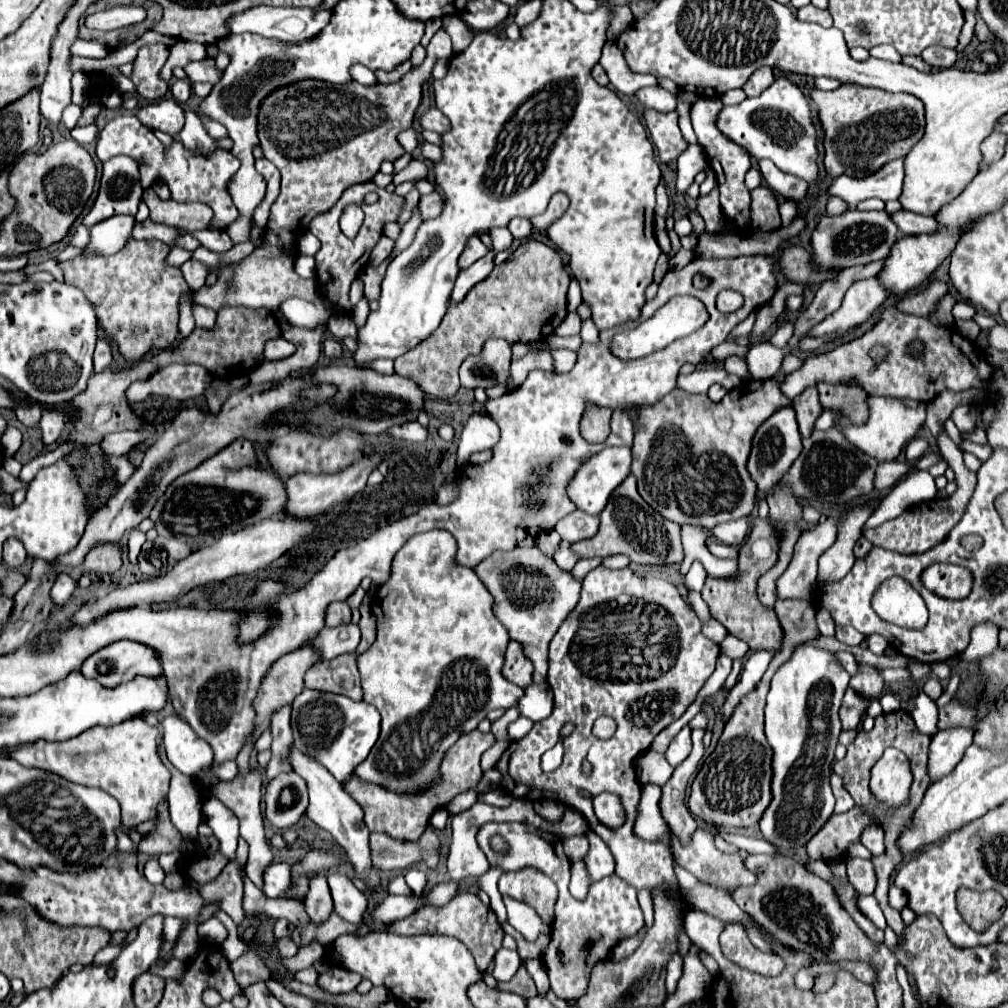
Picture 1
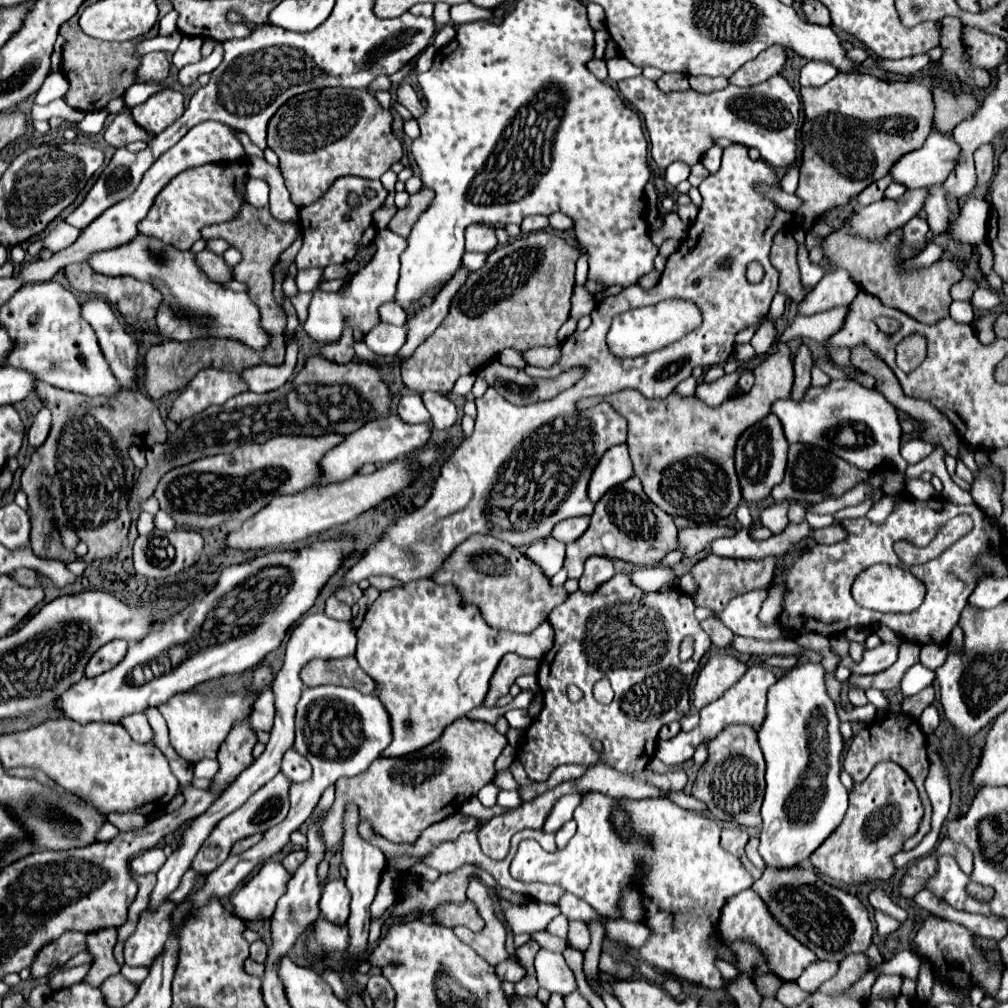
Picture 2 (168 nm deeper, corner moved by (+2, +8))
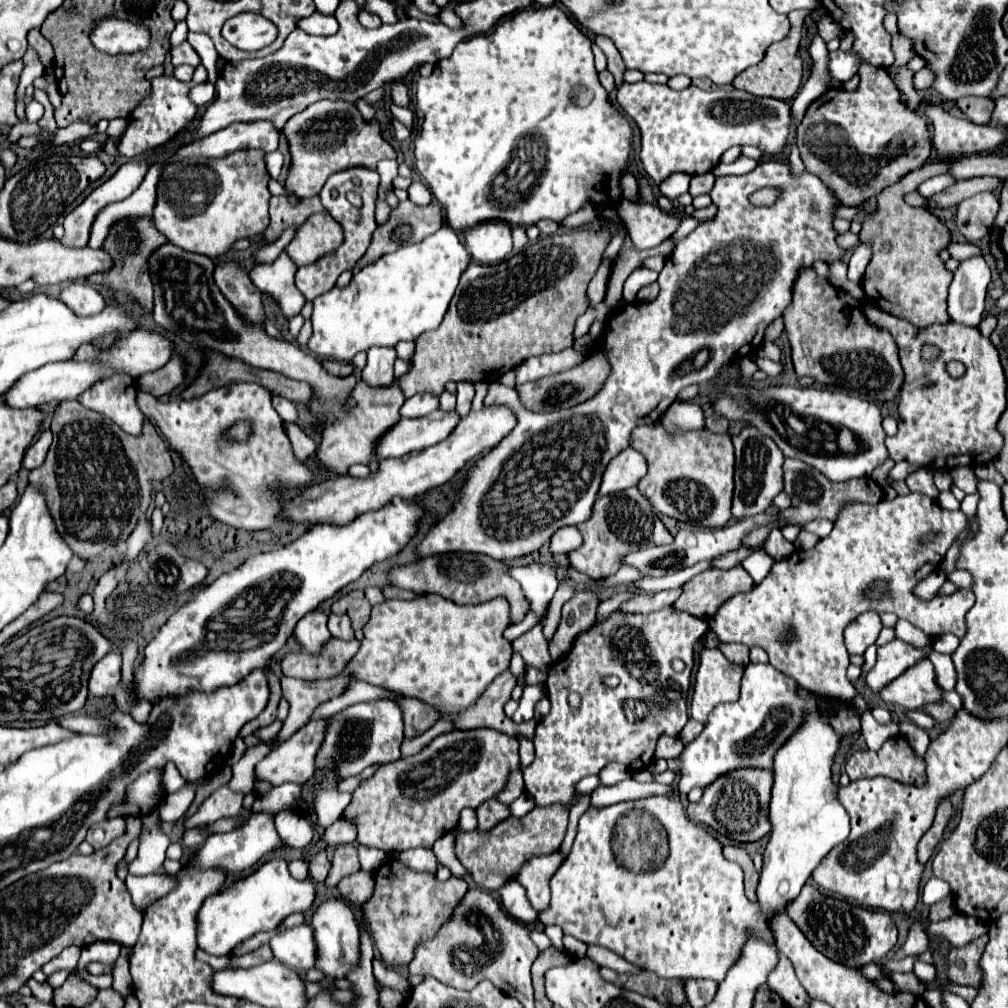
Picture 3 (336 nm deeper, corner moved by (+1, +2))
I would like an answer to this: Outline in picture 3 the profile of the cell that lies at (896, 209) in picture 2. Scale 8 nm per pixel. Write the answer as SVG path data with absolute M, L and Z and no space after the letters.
M973 177L973 179L965 179L965 181L957 181L955 185L947 187L941 193L935 193L933 197L927 199L927 209L947 209L953 207L957 203L961 203L963 199L981 193L981 191L995 191L999 187L1001 179L997 177Z

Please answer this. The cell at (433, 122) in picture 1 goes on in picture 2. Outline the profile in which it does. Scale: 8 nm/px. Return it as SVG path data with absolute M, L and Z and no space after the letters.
M402 83L402 85L398 87L396 95L398 95L398 103L404 105L404 107L412 113L412 117L418 119L418 117L424 113L424 105L422 105L422 101L418 99L416 91L414 91L408 83Z

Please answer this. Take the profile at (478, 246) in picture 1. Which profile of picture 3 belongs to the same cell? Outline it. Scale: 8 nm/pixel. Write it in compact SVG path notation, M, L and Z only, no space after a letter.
M487 221L473 229L467 229L465 231L465 247L473 255L473 261L477 261L477 263L491 265L491 263L503 261L509 257L509 251L511 251L511 227L503 221Z

